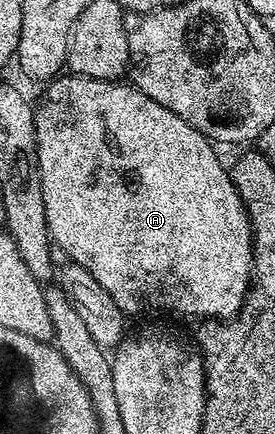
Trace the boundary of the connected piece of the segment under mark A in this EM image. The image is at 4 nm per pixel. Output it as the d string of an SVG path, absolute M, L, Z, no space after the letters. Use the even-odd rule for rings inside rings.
M63 73L50 80L35 107L35 136L37 137L37 161L41 189L45 197L47 231L52 244L68 256L70 262L83 267L109 293L116 307L124 316L139 315L142 311L176 311L179 315L200 315L200 320L234 319L247 298L247 288L253 282L253 248L251 245L251 218L247 216L238 189L233 185L231 172L219 160L212 140L201 134L189 121L177 117L165 105L145 97L130 82L114 79L94 79L74 73Z

